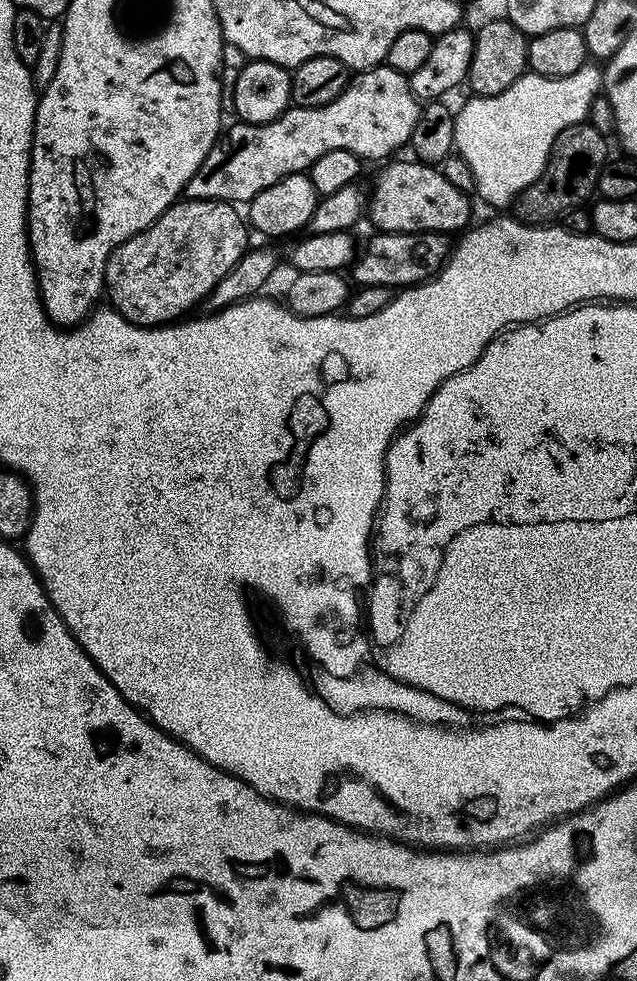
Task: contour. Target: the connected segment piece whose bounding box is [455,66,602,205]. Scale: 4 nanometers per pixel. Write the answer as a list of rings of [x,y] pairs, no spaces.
[[[586,66],[566,78],[546,78],[535,74],[525,74],[502,94],[493,96],[473,95],[461,106],[456,118],[456,148],[461,153],[470,154],[474,178],[476,179],[477,197],[481,196],[488,204],[511,205],[520,193],[544,172],[548,164],[548,155],[562,130],[575,124],[585,123],[588,111],[596,96],[602,92],[602,72],[599,67]]]

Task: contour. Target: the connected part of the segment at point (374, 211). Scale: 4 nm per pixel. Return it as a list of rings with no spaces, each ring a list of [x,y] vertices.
[[[415,158],[400,159],[385,163],[385,168],[377,174],[372,188],[370,184],[366,216],[367,219],[372,219],[373,229],[382,232],[463,233],[473,223],[469,193],[453,186],[440,173],[439,167],[421,164]]]

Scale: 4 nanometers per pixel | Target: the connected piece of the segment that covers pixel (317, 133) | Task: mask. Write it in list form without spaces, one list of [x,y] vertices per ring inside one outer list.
[[[381,66],[357,71],[346,90],[326,106],[292,106],[274,122],[265,124],[233,123],[229,127],[233,128],[229,132],[227,129],[206,154],[206,162],[198,166],[194,178],[184,187],[184,196],[189,200],[247,202],[266,186],[311,168],[329,150],[350,150],[364,162],[395,157],[399,153],[396,151],[411,141],[421,107],[408,85],[408,77],[398,70]]]

